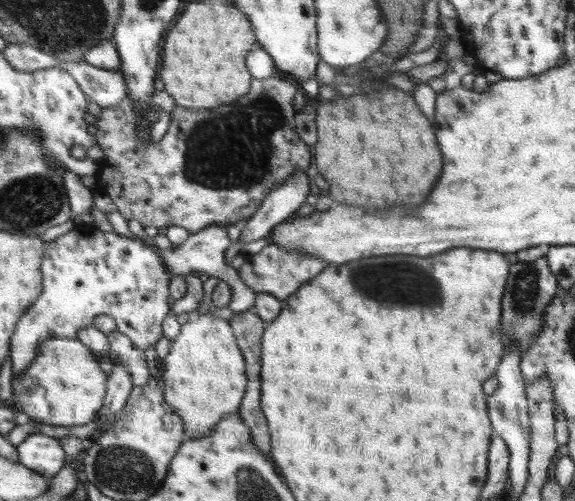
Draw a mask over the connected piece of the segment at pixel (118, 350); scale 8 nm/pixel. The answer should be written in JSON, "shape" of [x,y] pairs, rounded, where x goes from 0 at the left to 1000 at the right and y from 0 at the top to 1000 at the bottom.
{"shape":[[[205,659],[190,665],[186,675],[191,687],[190,719],[198,729],[216,729],[226,741],[231,770],[249,772],[257,764],[261,743],[242,691]]]}

